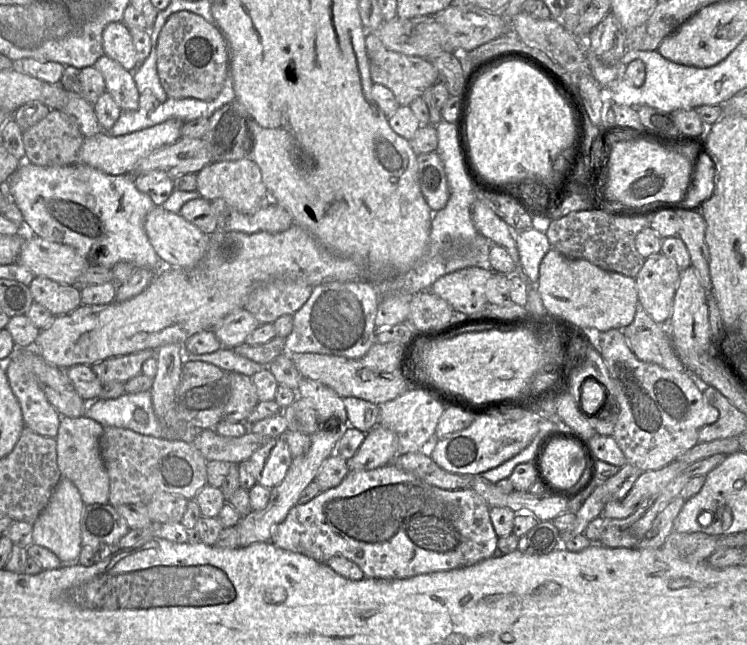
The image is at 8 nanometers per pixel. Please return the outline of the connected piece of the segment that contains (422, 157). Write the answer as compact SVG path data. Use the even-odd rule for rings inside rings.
M434 152L417 155L417 178L421 193L433 212L443 209L449 190L443 163Z

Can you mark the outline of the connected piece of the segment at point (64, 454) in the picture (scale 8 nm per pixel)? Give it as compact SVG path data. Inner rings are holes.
M86 415L61 416L56 438L57 465L61 476L71 480L78 488L83 503L106 504L109 500L109 476L100 454L99 440L104 427Z

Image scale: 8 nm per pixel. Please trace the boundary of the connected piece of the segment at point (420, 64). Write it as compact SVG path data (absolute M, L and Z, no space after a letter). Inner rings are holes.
M367 32L365 38L370 76L373 83L387 87L400 106L409 106L424 91L438 82L438 72L429 59L411 56L387 49L375 32Z

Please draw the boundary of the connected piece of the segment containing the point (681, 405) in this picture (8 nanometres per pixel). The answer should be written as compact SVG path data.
M619 329L592 334L616 387L611 403L612 411L617 409L612 437L627 463L643 472L658 470L698 444L699 430L716 422L719 412L706 401L692 375L639 360Z

